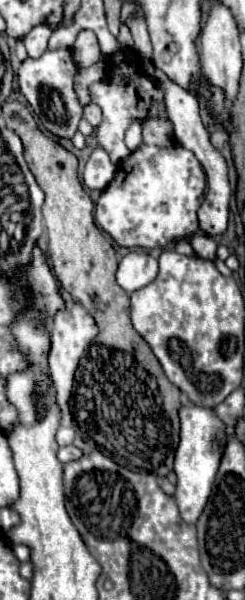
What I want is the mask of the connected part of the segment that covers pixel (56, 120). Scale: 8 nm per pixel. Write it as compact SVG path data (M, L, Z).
M47 50L37 60L27 58L17 72L21 94L31 104L37 120L57 138L71 140L79 128L81 118L83 118L83 106L79 104L79 98L73 88L75 74L77 74L77 66L73 62L71 50Z

